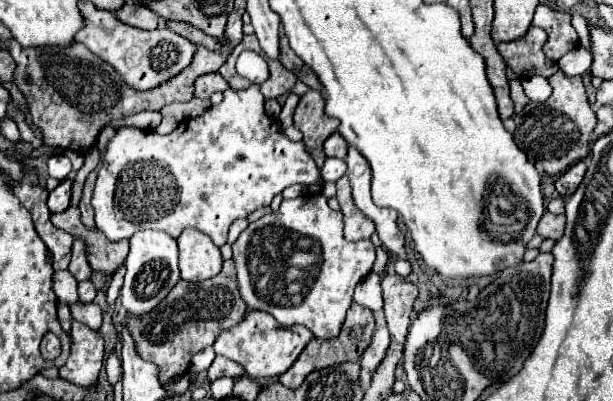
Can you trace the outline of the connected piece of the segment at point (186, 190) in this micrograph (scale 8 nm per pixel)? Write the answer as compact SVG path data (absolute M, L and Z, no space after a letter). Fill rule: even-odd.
M249 86L245 90L225 90L223 92L223 100L217 104L217 106L211 106L209 110L205 110L201 116L197 118L189 118L189 120L183 120L171 134L167 136L161 136L153 130L139 130L139 128L117 128L113 138L107 142L107 150L103 154L103 164L99 168L99 174L97 174L97 182L95 182L95 190L93 190L93 198L91 198L91 206L95 210L95 224L97 228L113 242L119 242L119 240L129 240L137 230L147 230L147 228L155 228L155 230L163 230L167 232L169 236L177 238L185 228L197 228L201 232L205 232L217 246L223 246L227 242L227 230L229 226L237 220L237 218L247 218L251 212L255 212L257 208L263 208L263 206L269 206L271 200L281 194L287 186L293 186L293 184L301 184L301 186L311 186L311 184L317 184L321 180L319 176L319 168L315 166L311 154L307 152L305 144L303 142L293 142L285 136L283 128L279 126L279 122L275 122L273 118L269 118L263 110L263 94L259 92L257 86Z

